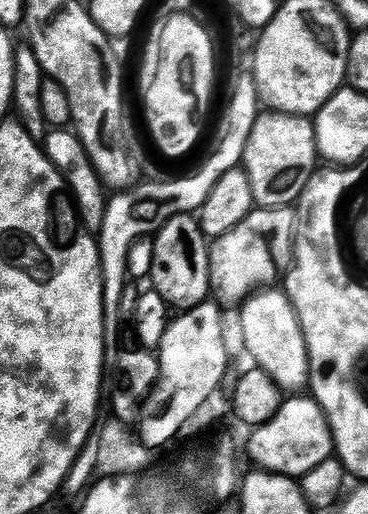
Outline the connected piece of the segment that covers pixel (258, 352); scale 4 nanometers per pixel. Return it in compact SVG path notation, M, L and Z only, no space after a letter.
M260 290L248 297L244 301L240 312L240 328L244 331L244 344L248 347L248 352L253 356L255 367L273 380L285 393L296 394L309 387L308 383L308 347L304 341L304 331L300 328L300 319L296 316L296 311L292 309L292 303L288 301L287 295L283 291Z

